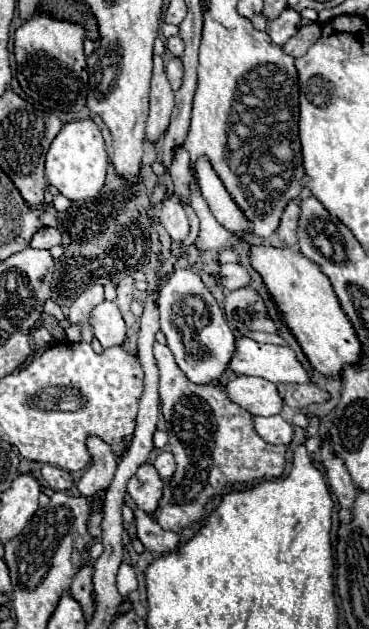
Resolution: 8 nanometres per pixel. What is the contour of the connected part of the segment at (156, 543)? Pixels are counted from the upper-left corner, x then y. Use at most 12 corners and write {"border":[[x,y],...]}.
{"border":[[136,507],[137,538],[149,552],[171,552],[175,532],[161,530]]}

